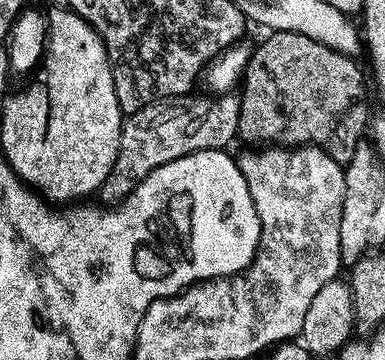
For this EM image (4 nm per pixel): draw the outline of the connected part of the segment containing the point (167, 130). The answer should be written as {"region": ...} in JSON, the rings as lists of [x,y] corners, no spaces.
{"region":[[[221,94],[209,99],[213,100],[161,102],[132,113],[121,125],[119,154],[111,174],[107,174],[99,190],[100,203],[105,206],[120,205],[137,189],[139,182],[151,174],[151,170],[175,158],[208,148],[228,149],[228,144],[237,136],[241,97],[237,94]]]}

